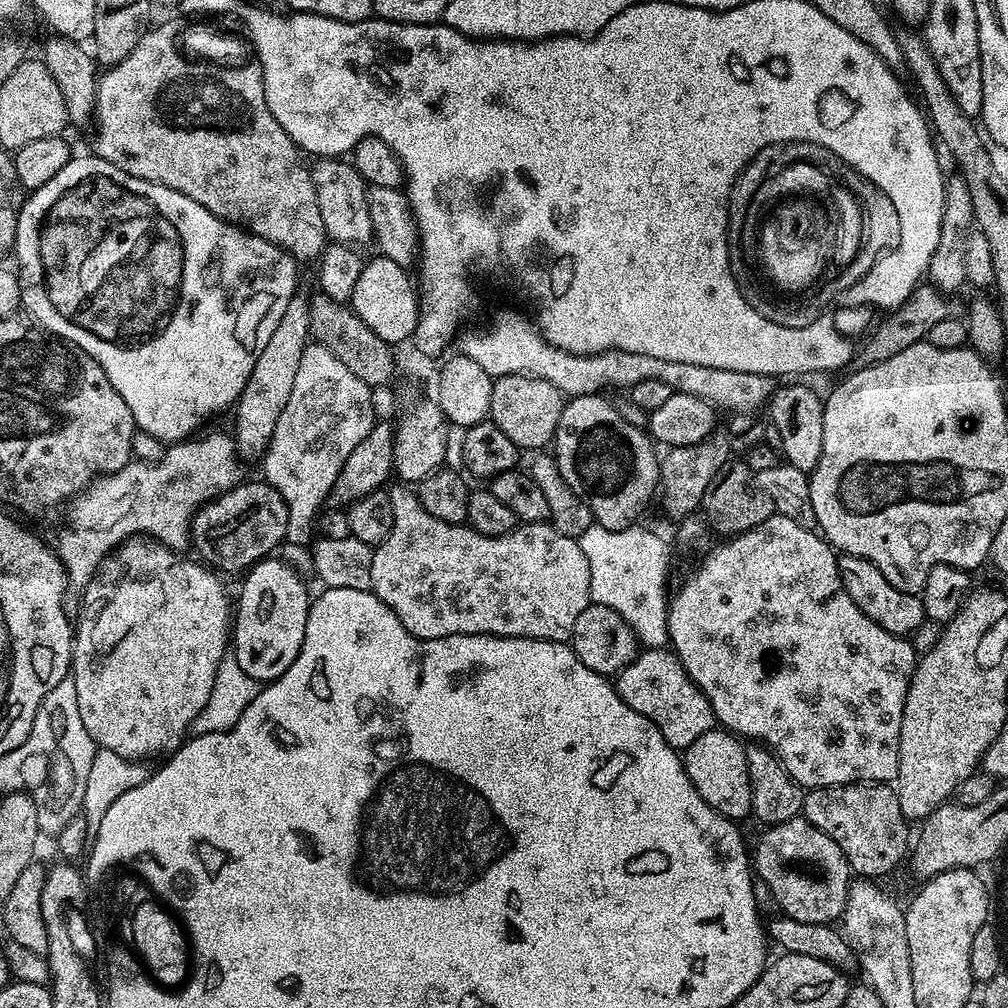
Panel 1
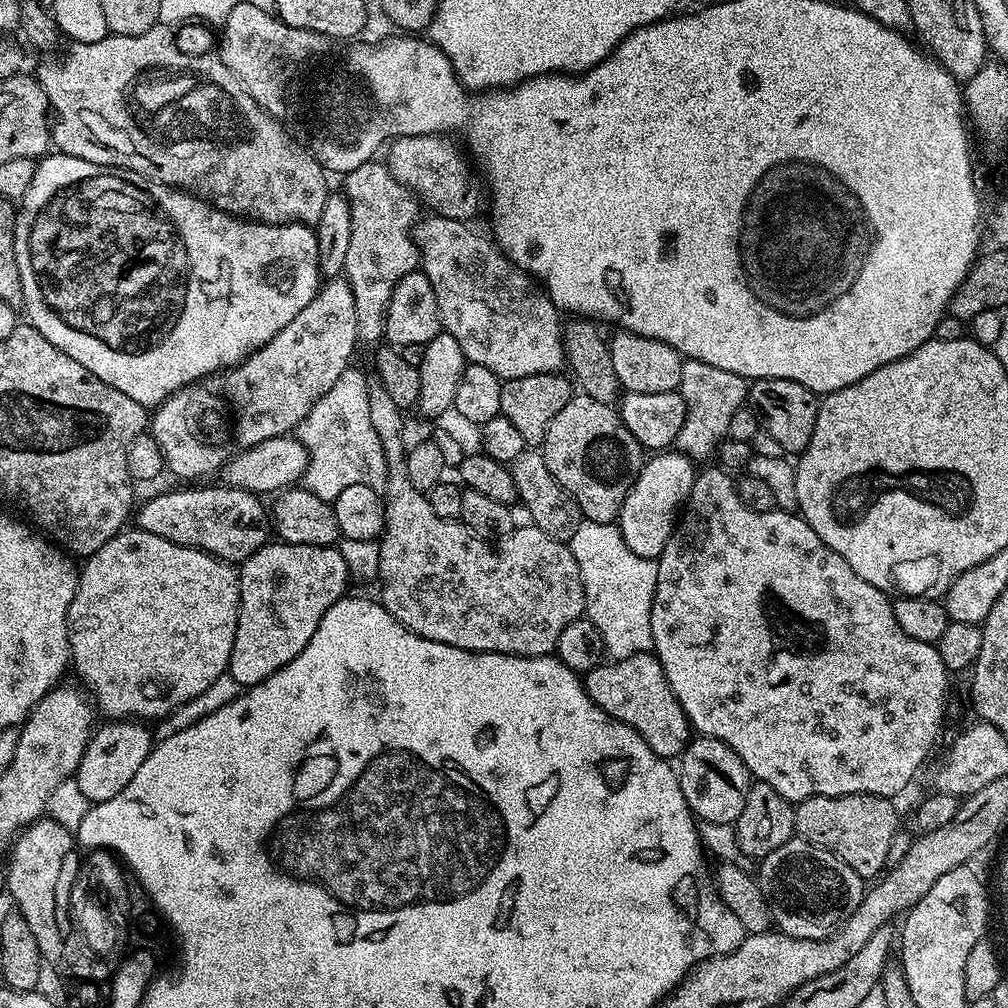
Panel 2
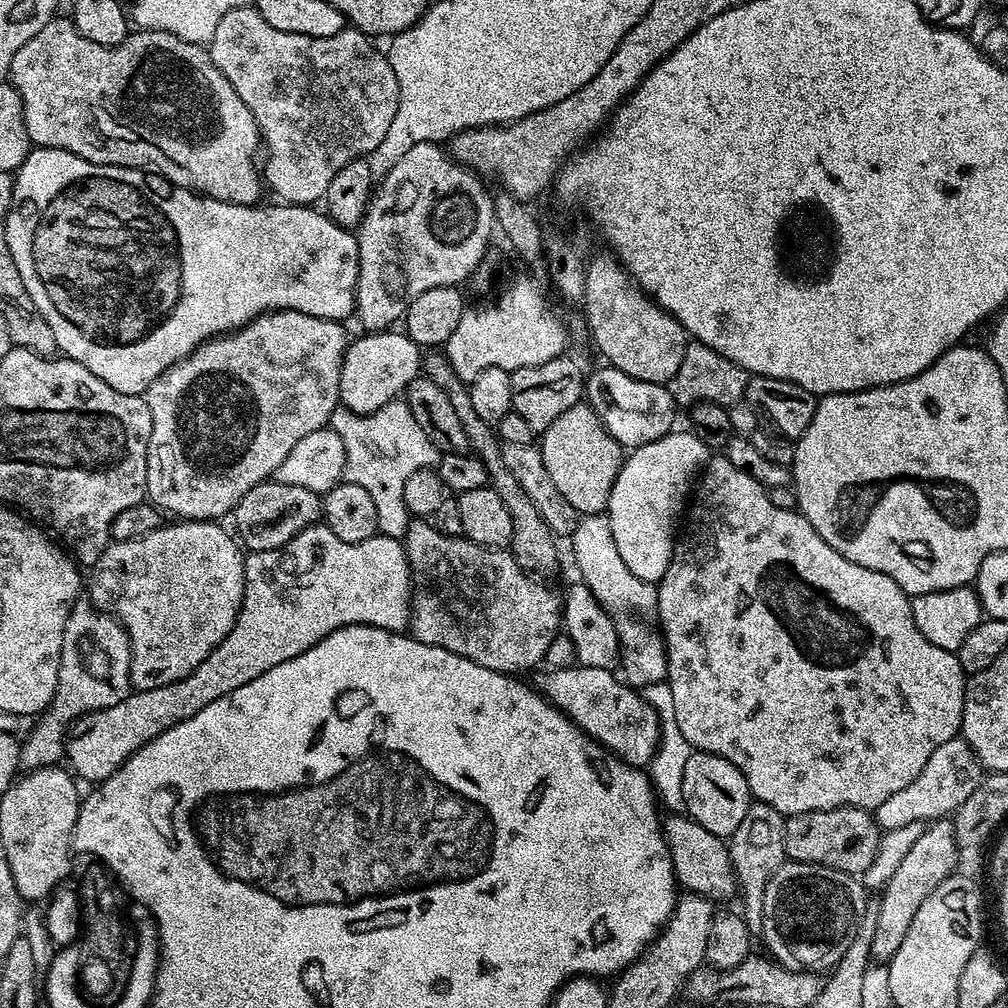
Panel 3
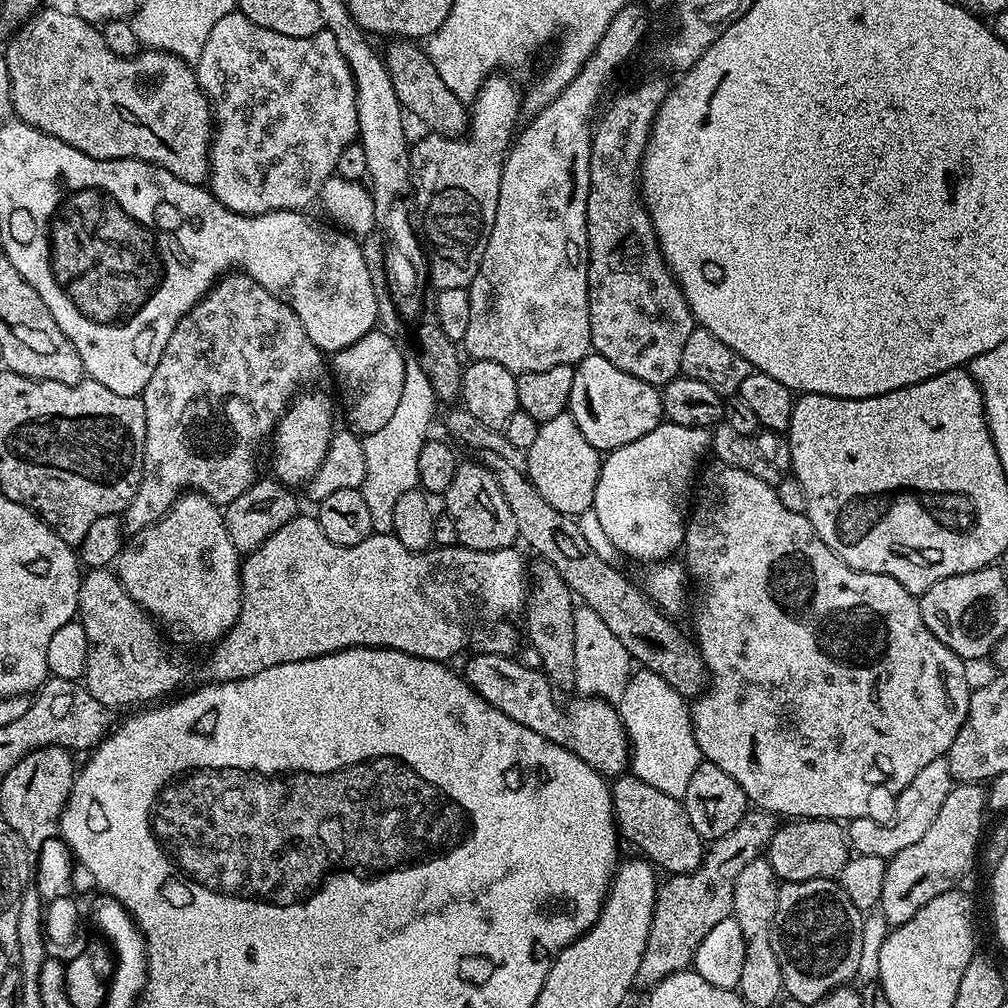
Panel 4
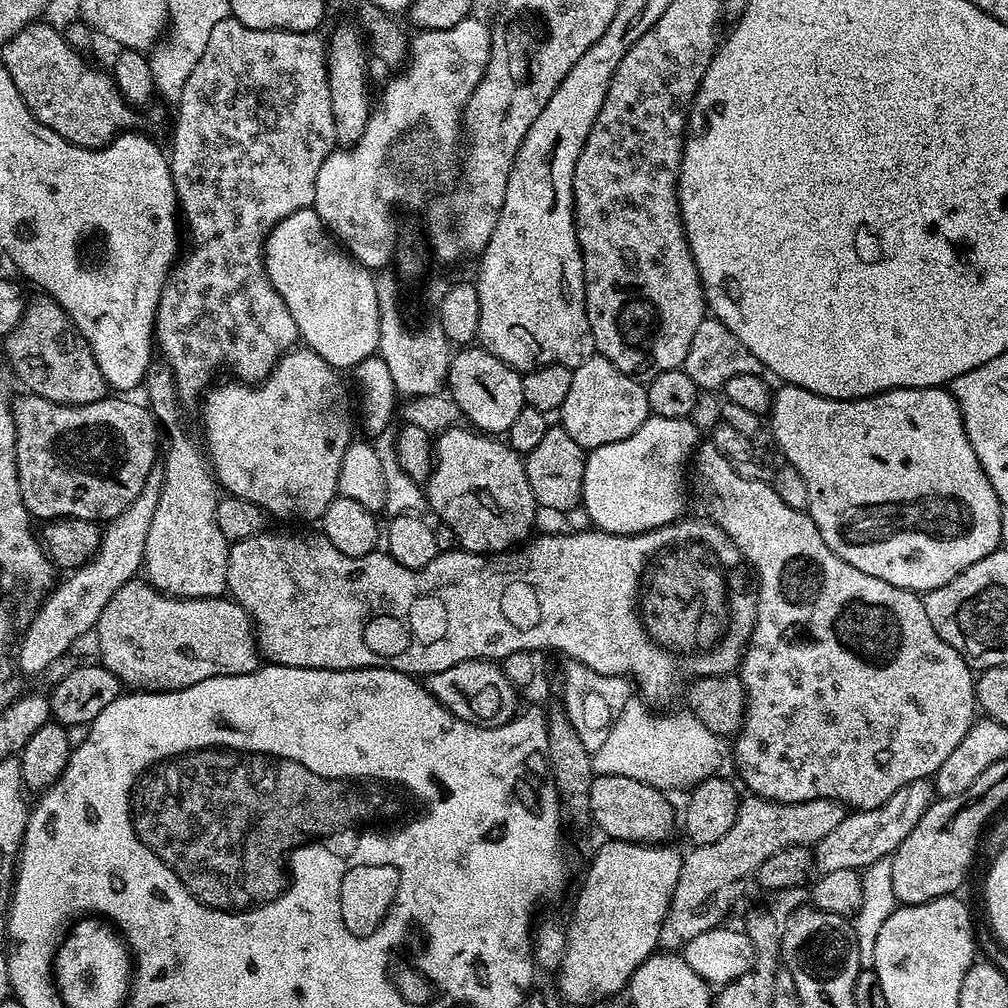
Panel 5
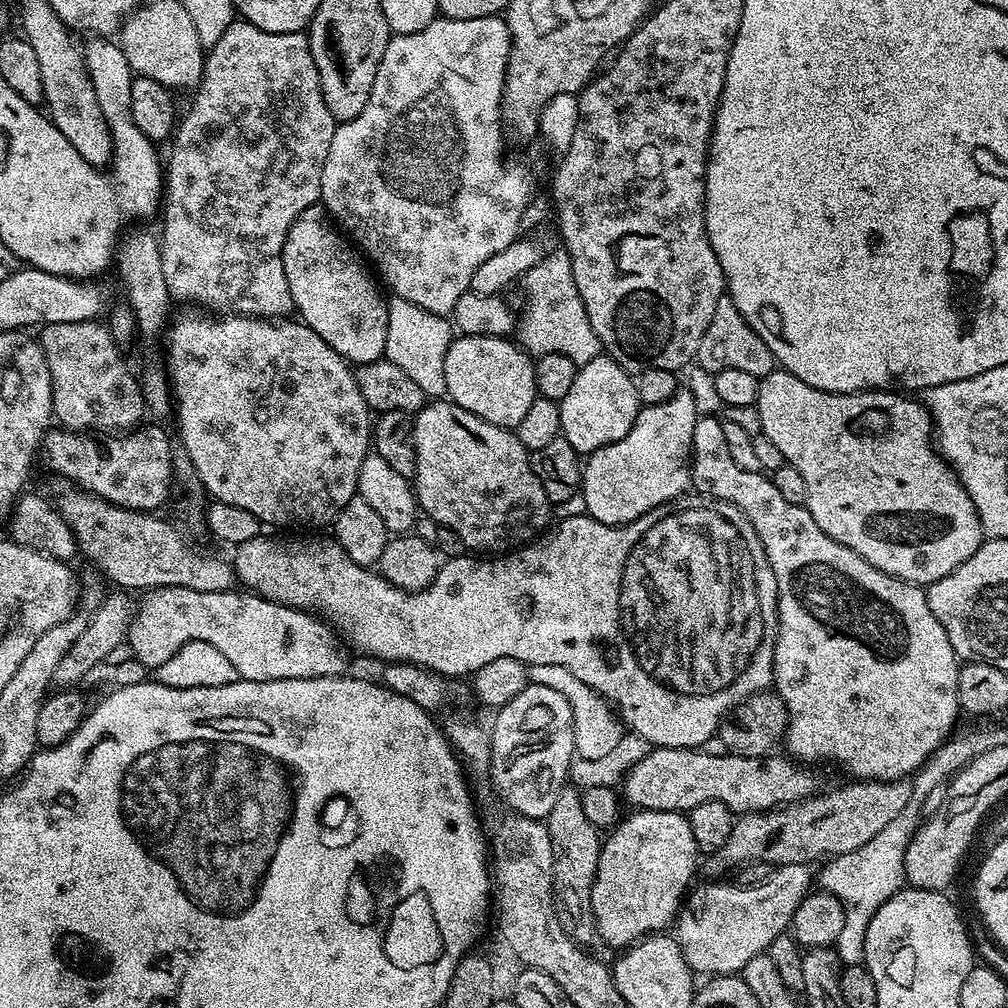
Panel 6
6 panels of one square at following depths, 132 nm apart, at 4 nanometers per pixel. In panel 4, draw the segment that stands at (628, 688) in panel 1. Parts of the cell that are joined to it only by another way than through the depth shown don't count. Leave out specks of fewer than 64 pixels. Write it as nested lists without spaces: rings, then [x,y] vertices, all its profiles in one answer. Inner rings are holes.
[[[485,651],[479,655],[462,668],[462,675],[486,703],[506,714],[506,718],[514,718],[514,722],[534,730],[534,734],[542,734],[542,738],[570,750],[605,778],[622,776],[629,771],[628,734],[617,709],[609,701],[585,696],[569,704],[559,704],[556,689],[540,669],[527,669],[512,656]]]

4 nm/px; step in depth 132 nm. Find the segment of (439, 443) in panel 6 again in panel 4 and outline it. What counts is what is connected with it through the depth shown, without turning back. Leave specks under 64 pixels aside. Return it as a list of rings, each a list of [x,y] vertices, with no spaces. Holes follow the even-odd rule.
[[[479,462],[457,463],[454,478],[447,490],[442,493],[442,500],[444,500],[443,511],[450,518],[454,518],[454,530],[458,530],[458,538],[463,547],[485,552],[510,548],[517,543],[518,526],[514,526],[514,514],[510,510],[510,505],[506,502],[506,498],[502,498],[502,486],[498,478],[494,478],[494,474],[482,467]]]

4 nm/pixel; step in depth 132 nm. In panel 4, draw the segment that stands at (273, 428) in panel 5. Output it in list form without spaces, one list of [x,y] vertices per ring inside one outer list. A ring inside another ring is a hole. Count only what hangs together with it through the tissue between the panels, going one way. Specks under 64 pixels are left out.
[[[304,390],[284,409],[280,423],[276,425],[272,444],[272,472],[285,486],[307,485],[322,466],[334,435],[332,428],[332,400],[324,392]],[[276,440],[276,441],[275,441]]]

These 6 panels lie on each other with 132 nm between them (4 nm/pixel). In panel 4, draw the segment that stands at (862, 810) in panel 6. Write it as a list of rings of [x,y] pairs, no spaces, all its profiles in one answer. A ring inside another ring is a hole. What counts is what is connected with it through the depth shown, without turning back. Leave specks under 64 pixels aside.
[[[745,812],[742,822],[738,822],[738,826],[730,830],[730,834],[707,845],[700,868],[690,873],[671,875],[667,879],[669,881],[659,887],[652,913],[650,935],[636,975],[636,984],[639,987],[650,990],[670,974],[683,972],[691,965],[688,963],[698,956],[702,942],[708,937],[710,930],[714,930],[718,922],[732,916],[738,874],[747,863],[762,856],[777,827],[777,817],[771,812]]]

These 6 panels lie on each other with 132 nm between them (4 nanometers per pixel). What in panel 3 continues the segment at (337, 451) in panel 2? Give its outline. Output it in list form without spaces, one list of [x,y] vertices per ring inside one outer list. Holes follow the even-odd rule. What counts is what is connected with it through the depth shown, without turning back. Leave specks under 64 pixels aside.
[[[397,398],[368,415],[360,415],[340,406],[332,413],[330,426],[346,446],[344,480],[362,486],[370,493],[374,510],[378,510],[379,535],[403,541],[408,532],[410,513],[404,501],[406,481],[414,470],[439,465],[442,453],[426,438],[426,430],[418,426],[408,401]]]

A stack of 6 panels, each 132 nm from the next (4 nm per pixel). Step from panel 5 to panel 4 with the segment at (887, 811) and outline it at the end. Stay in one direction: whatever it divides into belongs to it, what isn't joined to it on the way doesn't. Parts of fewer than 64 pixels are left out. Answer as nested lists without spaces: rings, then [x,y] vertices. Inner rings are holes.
[[[941,758],[929,762],[926,767],[900,792],[896,799],[896,819],[879,824],[870,818],[858,818],[847,825],[848,843],[851,851],[858,856],[873,856],[882,858],[885,862],[898,854],[898,850],[906,850],[906,846],[914,846],[926,830],[934,823],[938,810],[942,810],[942,802],[946,802],[946,794],[954,787],[947,759]]]

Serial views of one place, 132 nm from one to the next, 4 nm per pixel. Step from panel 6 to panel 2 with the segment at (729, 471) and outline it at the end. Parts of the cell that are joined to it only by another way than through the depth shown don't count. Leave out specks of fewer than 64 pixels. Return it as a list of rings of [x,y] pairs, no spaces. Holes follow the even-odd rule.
[[[719,466],[708,468],[705,472],[703,469],[696,477],[692,492],[688,495],[686,507],[683,509],[676,527],[672,530],[672,537],[666,542],[662,554],[656,560],[656,566],[657,588],[653,596],[652,614],[650,616],[654,655],[660,659],[666,680],[670,682],[670,688],[674,690],[674,696],[678,698],[693,733],[718,738],[722,742],[726,742],[726,746],[730,746],[730,750],[734,750],[734,754],[738,754],[738,758],[742,758],[742,762],[748,767],[749,776],[772,786],[782,798],[791,802],[799,802],[815,796],[845,796],[859,792],[896,798],[896,795],[915,778],[916,771],[923,766],[924,759],[931,754],[932,747],[935,746],[936,739],[940,736],[940,727],[944,724],[944,707],[948,704],[949,670],[942,662],[935,644],[918,642],[918,638],[910,638],[910,634],[906,634],[906,630],[902,630],[902,626],[898,626],[893,601],[891,599],[888,601],[889,593],[885,589],[870,586],[870,582],[866,582],[866,578],[858,578],[858,574],[854,574],[854,570],[850,570],[850,566],[846,566],[844,559],[834,550],[830,550],[830,546],[826,546],[826,542],[822,542],[822,538],[818,538],[818,534],[814,534],[814,530],[804,521],[803,516],[779,510],[756,512],[753,508],[747,508],[746,505],[740,503],[740,493],[736,491],[733,477],[729,473]]]

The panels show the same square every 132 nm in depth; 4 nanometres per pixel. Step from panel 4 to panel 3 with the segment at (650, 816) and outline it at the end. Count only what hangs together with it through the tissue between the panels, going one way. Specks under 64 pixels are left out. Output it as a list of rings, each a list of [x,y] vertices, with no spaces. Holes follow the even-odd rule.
[[[672,814],[663,821],[664,836],[672,850],[672,865],[677,883],[693,895],[706,897],[713,902],[737,895],[737,882],[733,872],[727,841],[711,834],[696,820],[684,814]]]

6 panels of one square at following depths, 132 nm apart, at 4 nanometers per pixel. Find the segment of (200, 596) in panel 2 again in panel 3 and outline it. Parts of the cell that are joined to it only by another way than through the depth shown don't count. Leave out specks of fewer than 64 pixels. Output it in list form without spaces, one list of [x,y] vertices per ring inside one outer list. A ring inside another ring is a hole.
[[[210,520],[168,523],[142,538],[109,543],[98,562],[91,565],[92,577],[86,580],[87,599],[115,616],[126,630],[130,642],[130,678],[136,690],[154,690],[178,682],[202,666],[222,638],[230,634],[244,597],[245,553],[231,531],[228,533]]]

